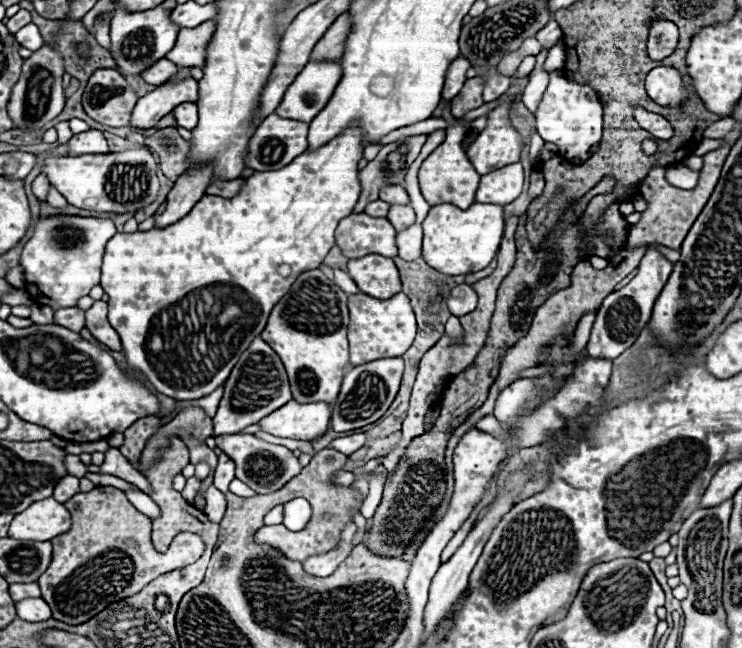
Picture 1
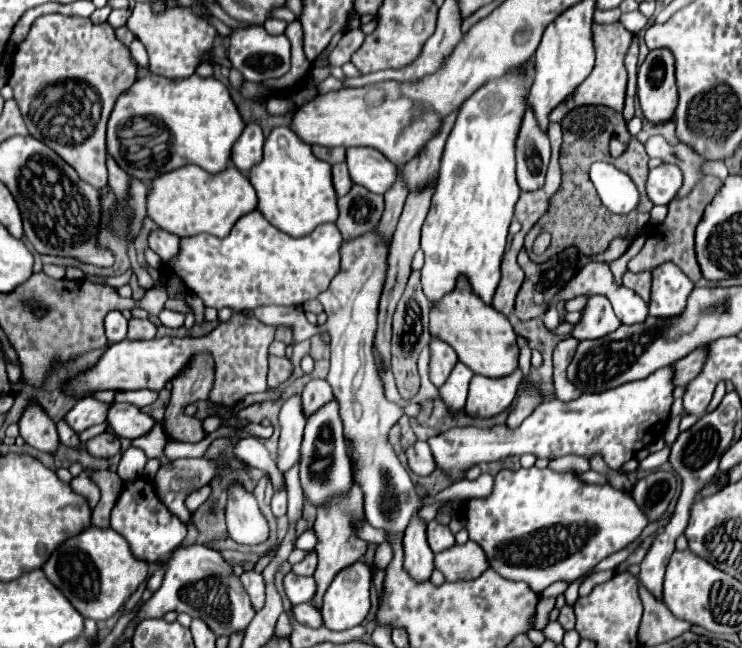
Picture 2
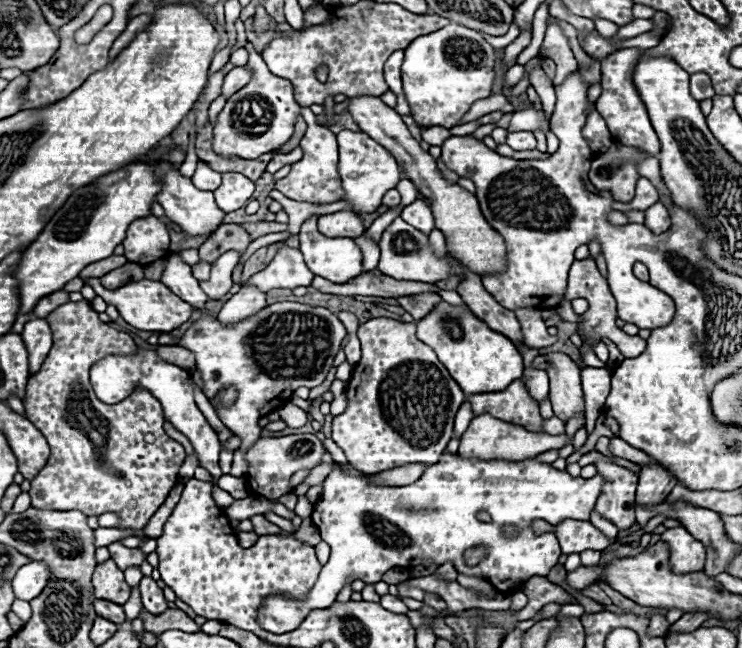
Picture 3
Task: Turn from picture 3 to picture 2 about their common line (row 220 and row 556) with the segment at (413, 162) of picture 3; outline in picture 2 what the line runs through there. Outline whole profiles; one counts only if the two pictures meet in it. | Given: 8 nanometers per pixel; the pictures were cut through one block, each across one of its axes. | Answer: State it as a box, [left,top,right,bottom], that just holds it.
[434,540,490,582]

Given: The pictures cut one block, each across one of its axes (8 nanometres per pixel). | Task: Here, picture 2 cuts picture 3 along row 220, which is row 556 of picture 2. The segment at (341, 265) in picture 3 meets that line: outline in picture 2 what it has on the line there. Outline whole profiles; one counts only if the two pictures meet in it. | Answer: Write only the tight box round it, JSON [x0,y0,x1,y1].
[292,552,316,576]

